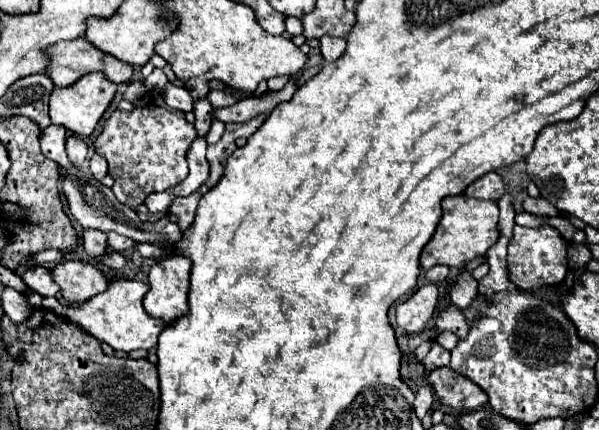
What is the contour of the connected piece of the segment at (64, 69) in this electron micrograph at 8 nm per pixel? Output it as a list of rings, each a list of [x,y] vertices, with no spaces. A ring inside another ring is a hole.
[[[84,37],[56,43],[56,47],[48,47],[48,53],[52,55],[48,75],[52,75],[56,87],[70,87],[92,71],[104,73],[106,79],[116,85],[130,81],[134,75],[132,65],[108,53],[96,51],[96,47],[92,47]]]

